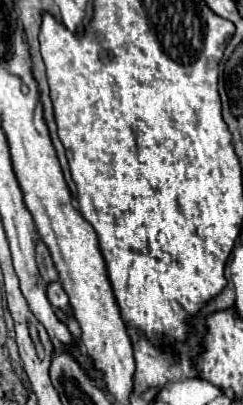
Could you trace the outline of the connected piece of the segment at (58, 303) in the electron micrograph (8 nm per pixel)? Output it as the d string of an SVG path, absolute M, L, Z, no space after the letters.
M60 282L48 284L46 292L48 292L48 300L52 302L52 306L54 306L54 308L58 308L58 310L64 310L64 314L68 314L68 318L70 318L70 316L72 316L72 310L70 310L68 294L66 294L66 292L64 292L64 288L60 286Z

